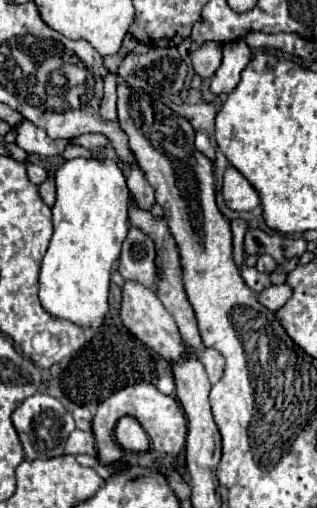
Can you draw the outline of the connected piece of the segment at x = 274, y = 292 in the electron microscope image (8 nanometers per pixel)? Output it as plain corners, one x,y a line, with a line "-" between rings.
271,285
271,287
267,287
261,295
259,295
259,303
261,305
265,305
269,311
273,311
273,313
277,313
285,303
287,303
287,299
291,297
291,289
289,289
289,285

